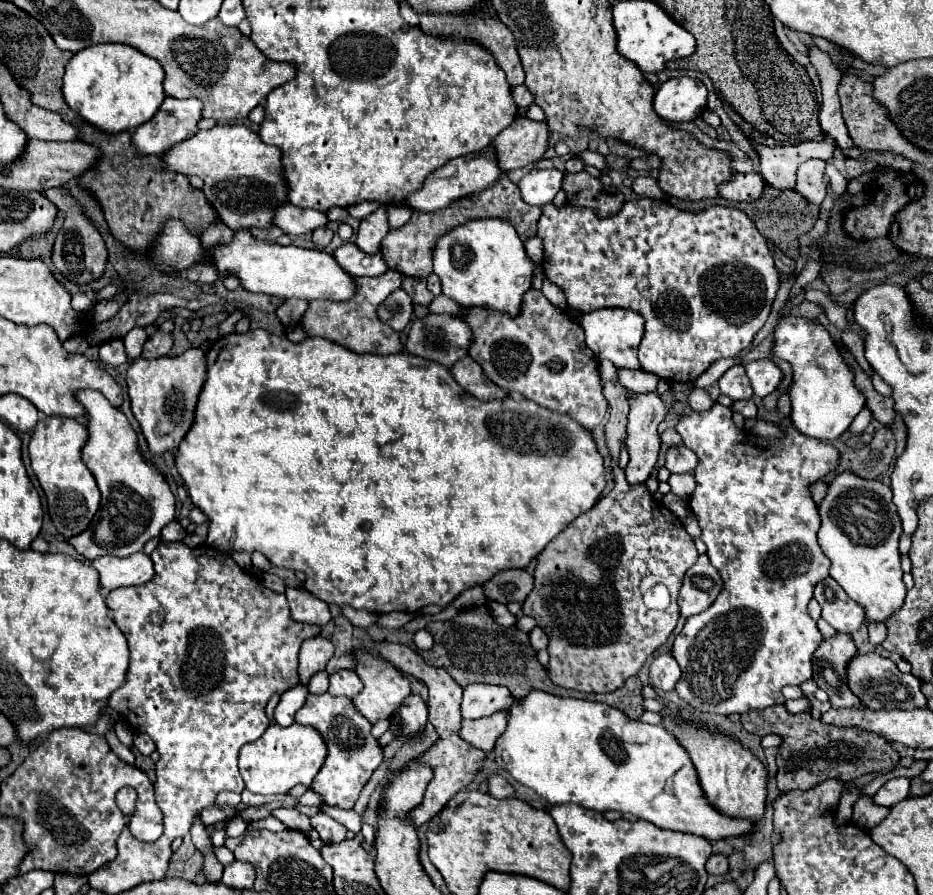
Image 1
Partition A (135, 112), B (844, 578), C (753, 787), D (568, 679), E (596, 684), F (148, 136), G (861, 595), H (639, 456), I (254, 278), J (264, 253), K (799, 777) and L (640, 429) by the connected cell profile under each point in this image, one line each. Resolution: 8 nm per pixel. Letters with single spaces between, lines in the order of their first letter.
A
B G
C
D E
F
H L
I J
K

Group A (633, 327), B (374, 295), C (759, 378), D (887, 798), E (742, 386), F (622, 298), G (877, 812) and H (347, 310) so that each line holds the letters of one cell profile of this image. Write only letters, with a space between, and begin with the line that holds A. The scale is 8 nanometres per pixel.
A
B H
C
D
E
F
G

